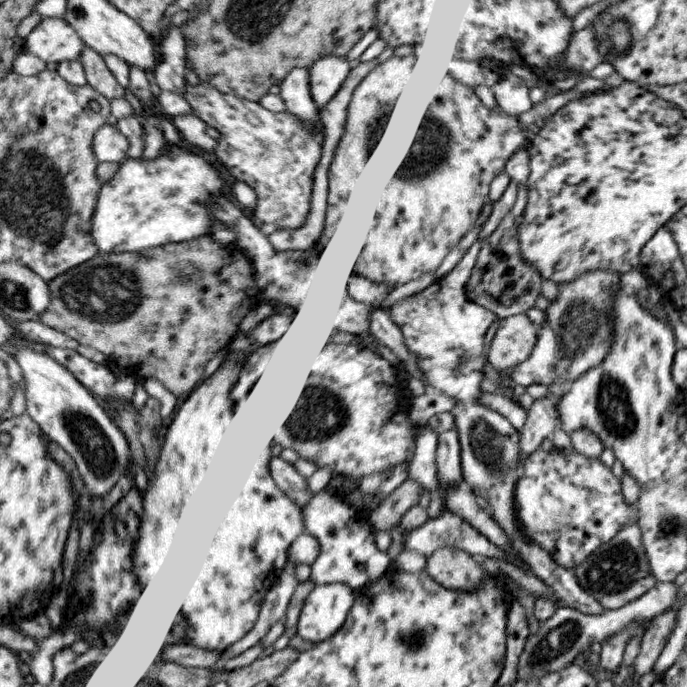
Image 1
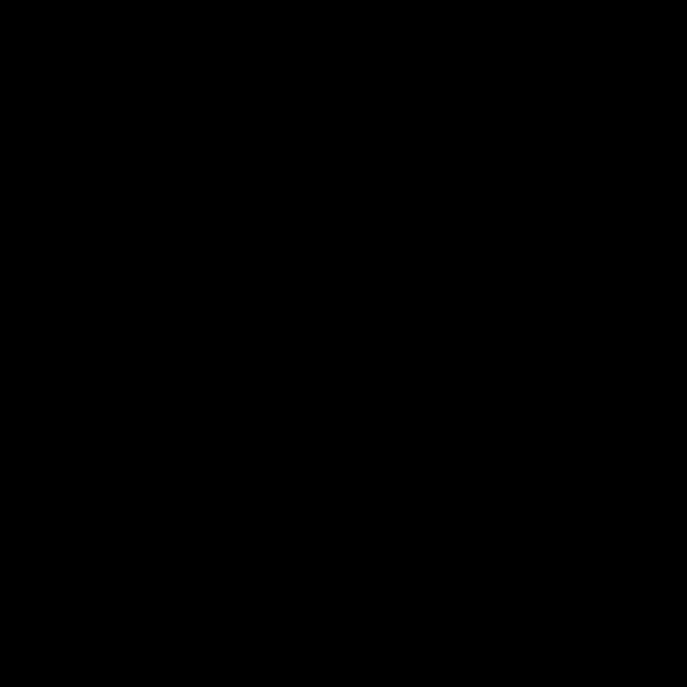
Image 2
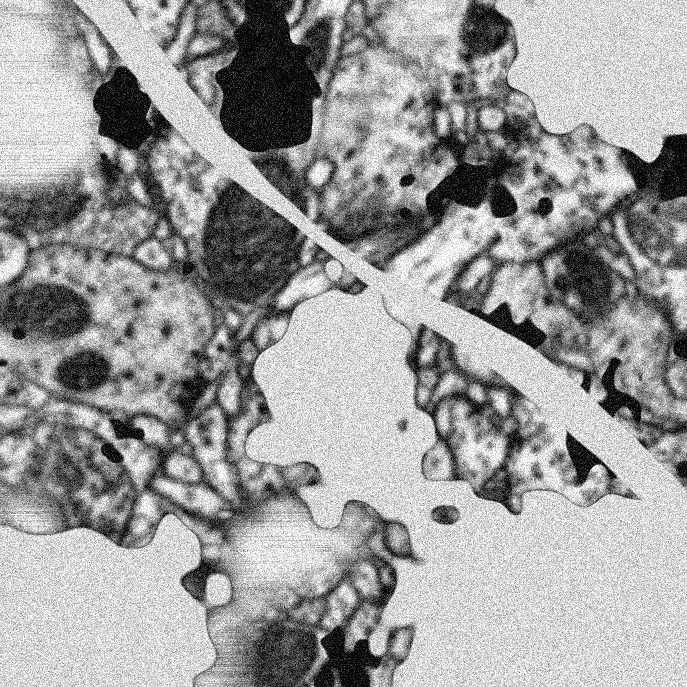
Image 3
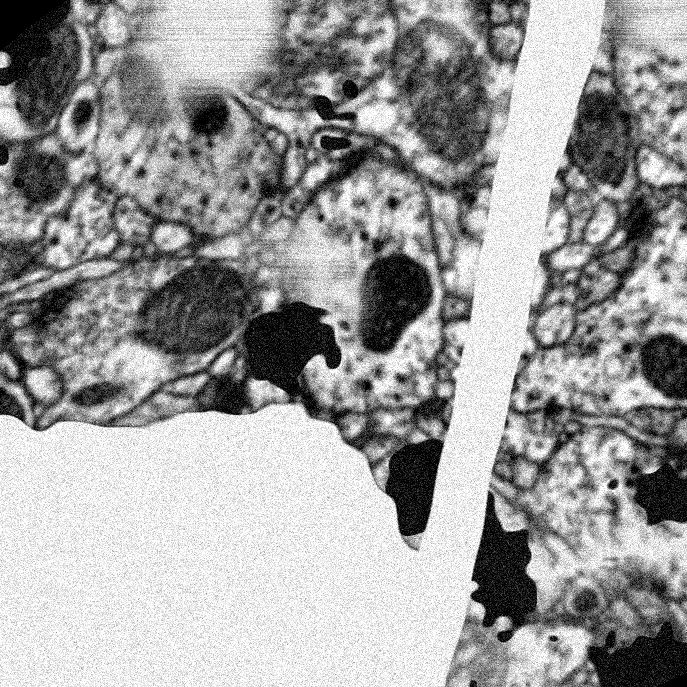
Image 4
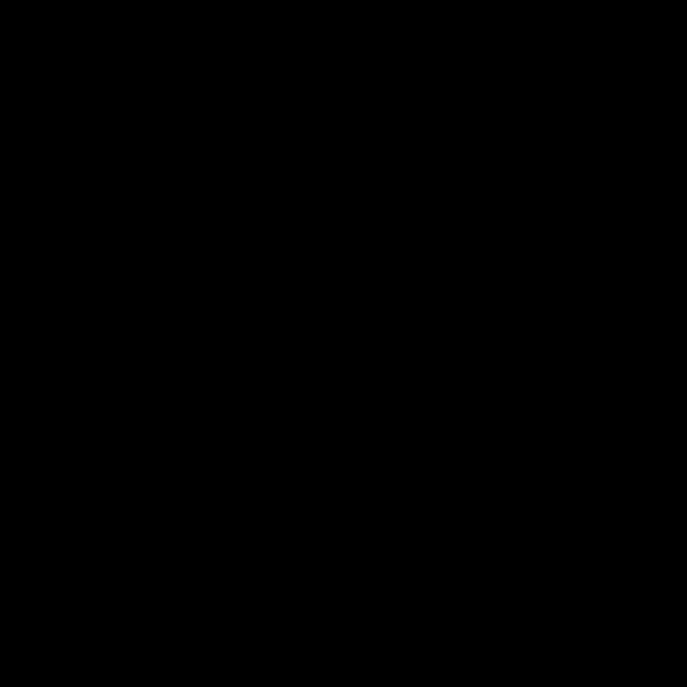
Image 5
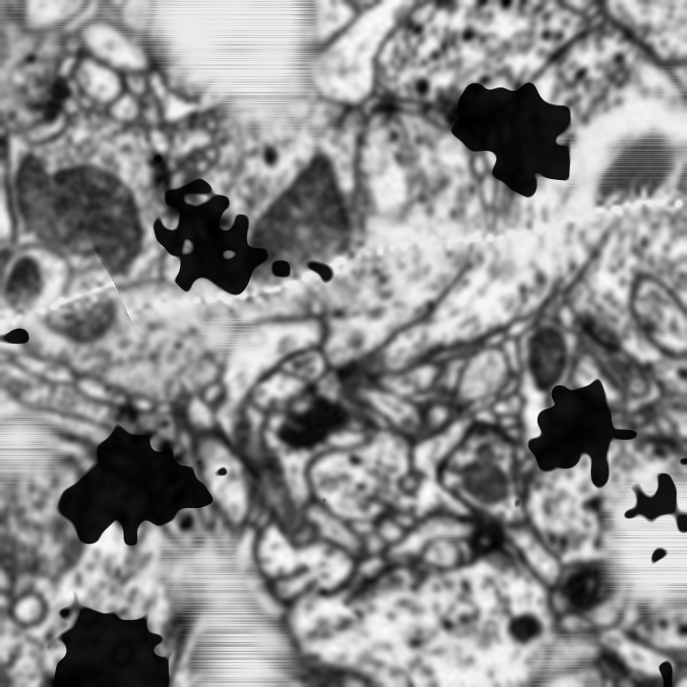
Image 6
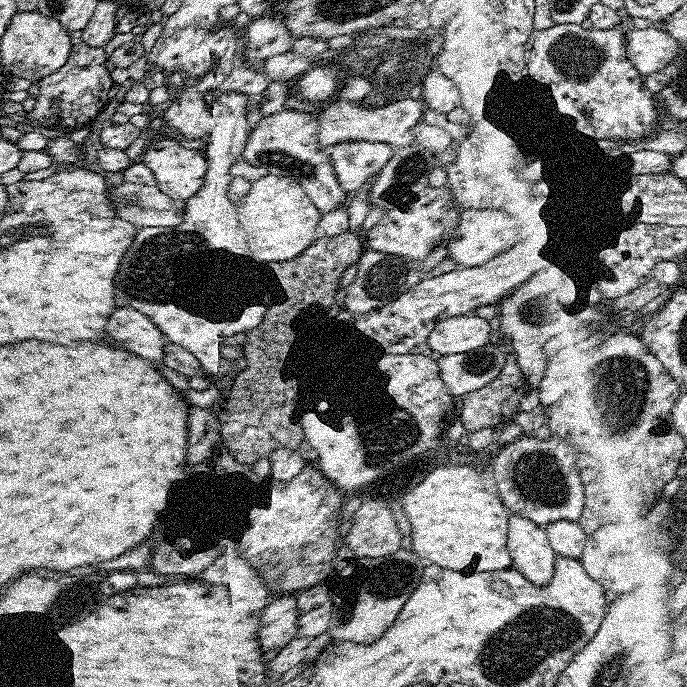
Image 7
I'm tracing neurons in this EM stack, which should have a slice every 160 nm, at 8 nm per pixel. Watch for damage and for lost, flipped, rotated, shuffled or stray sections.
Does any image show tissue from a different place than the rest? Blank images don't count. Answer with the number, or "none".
7

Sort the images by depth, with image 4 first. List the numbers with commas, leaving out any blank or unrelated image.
4, 3, 6, 1

